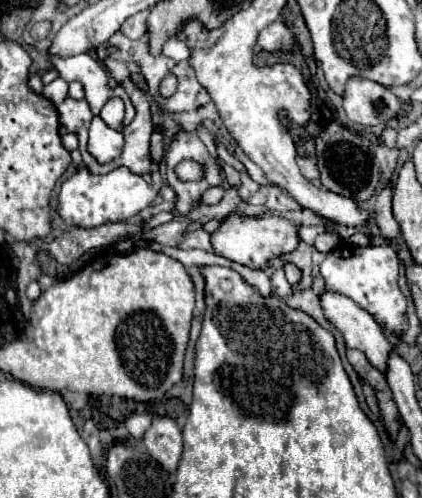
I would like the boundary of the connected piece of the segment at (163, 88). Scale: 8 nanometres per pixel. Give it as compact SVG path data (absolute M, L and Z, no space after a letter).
M167 75L167 77L161 81L161 85L159 85L159 95L165 97L165 99L169 99L169 97L175 93L175 89L177 89L177 81L175 81L175 77Z

